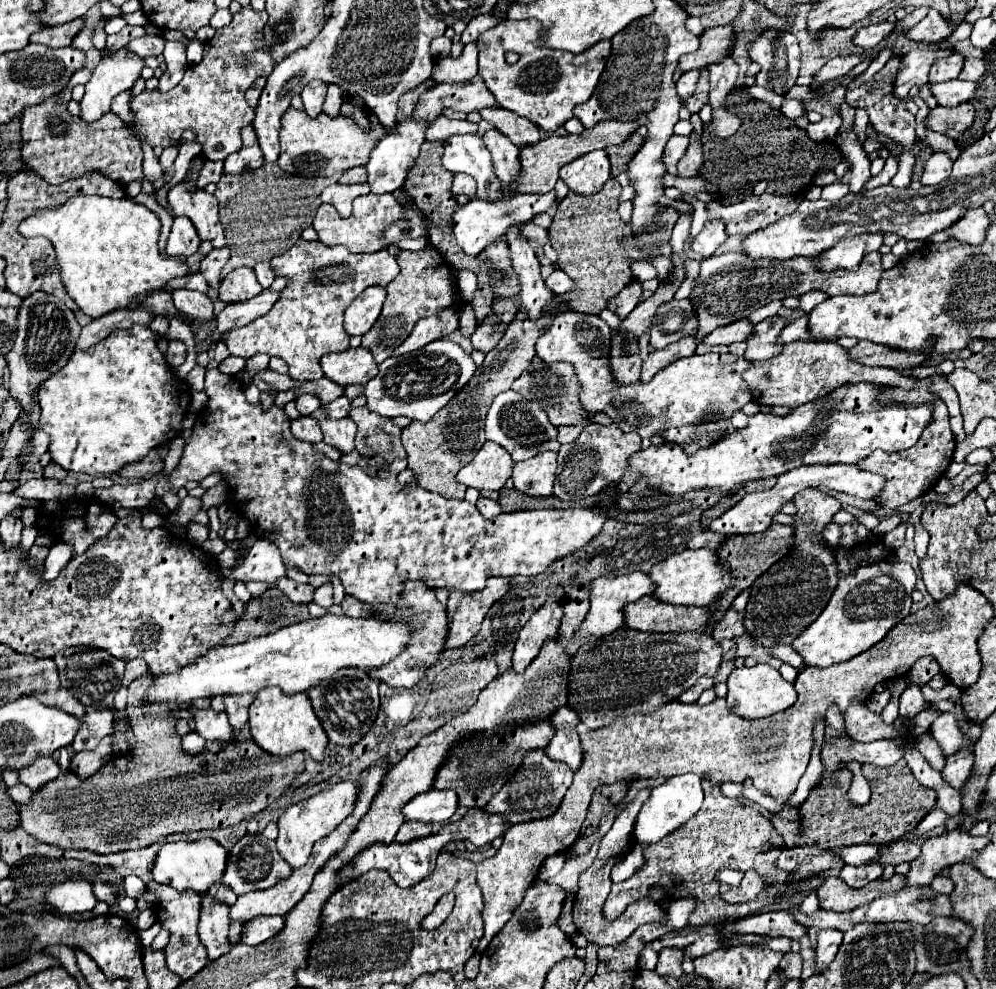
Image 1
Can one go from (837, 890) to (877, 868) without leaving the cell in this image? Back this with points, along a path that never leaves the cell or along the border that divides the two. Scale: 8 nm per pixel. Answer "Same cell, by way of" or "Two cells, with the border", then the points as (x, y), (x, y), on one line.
Two cells, with the border (839, 876), (849, 887), (854, 887), (855, 889), (864, 887), (869, 881), (880, 879)

